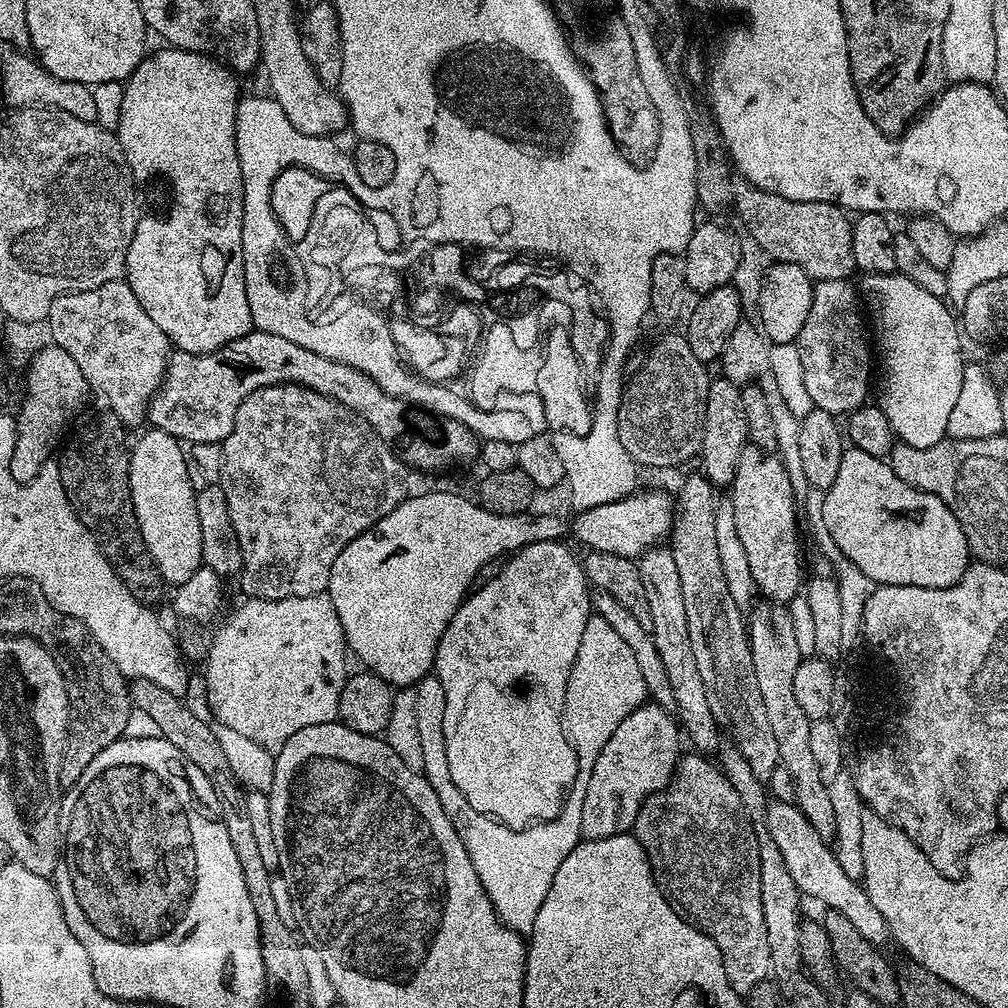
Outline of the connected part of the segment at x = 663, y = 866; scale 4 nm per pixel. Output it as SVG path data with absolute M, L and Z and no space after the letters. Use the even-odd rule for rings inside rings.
M685 755L680 763L676 765L676 775L673 776L671 784L669 784L663 792L657 792L655 796L649 796L645 799L644 804L640 808L638 818L636 819L634 835L638 843L646 850L648 861L653 871L662 881L667 897L678 908L680 906L681 910L679 908L679 911L683 913L691 923L695 924L696 929L704 933L705 937L712 941L713 947L717 948L722 954L720 963L726 966L728 987L734 989L737 994L747 994L754 986L758 986L758 982L769 979L770 973L773 971L770 943L767 941L766 918L763 917L762 886L759 884L759 840L755 836L755 830L751 821L748 820L744 813L738 791L734 790L734 786L727 780L721 769L717 767L715 763L712 765L711 762L708 761L711 759L705 758L703 755L691 755L692 756Z

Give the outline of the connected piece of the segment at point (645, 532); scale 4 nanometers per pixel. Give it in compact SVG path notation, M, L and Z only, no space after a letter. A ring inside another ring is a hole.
M637 490L606 506L581 511L579 516L584 523L580 540L585 544L585 549L639 558L669 539L673 529L674 500L664 492Z

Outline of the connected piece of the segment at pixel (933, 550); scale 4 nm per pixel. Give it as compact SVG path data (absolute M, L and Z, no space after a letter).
M845 447L842 463L838 466L838 478L834 486L825 491L822 507L823 521L834 538L835 545L859 570L866 574L876 586L922 586L923 588L949 588L966 574L970 563L970 553L966 534L954 518L954 514L934 494L923 492L910 486L894 474L887 459L866 454L866 450Z

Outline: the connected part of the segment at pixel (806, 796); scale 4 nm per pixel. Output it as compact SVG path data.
M757 603L751 609L748 629L754 674L758 674L758 690L762 690L762 702L766 706L770 727L774 729L774 738L778 741L783 771L788 771L792 786L796 790L794 804L800 808L810 825L818 830L821 838L831 841L836 835L834 809L830 802L830 790L822 778L822 773L818 771L818 762L814 758L813 748L810 747L810 726L813 720L806 718L802 706L798 706L797 696L794 695L794 674L798 671L802 657L789 609L782 604Z

